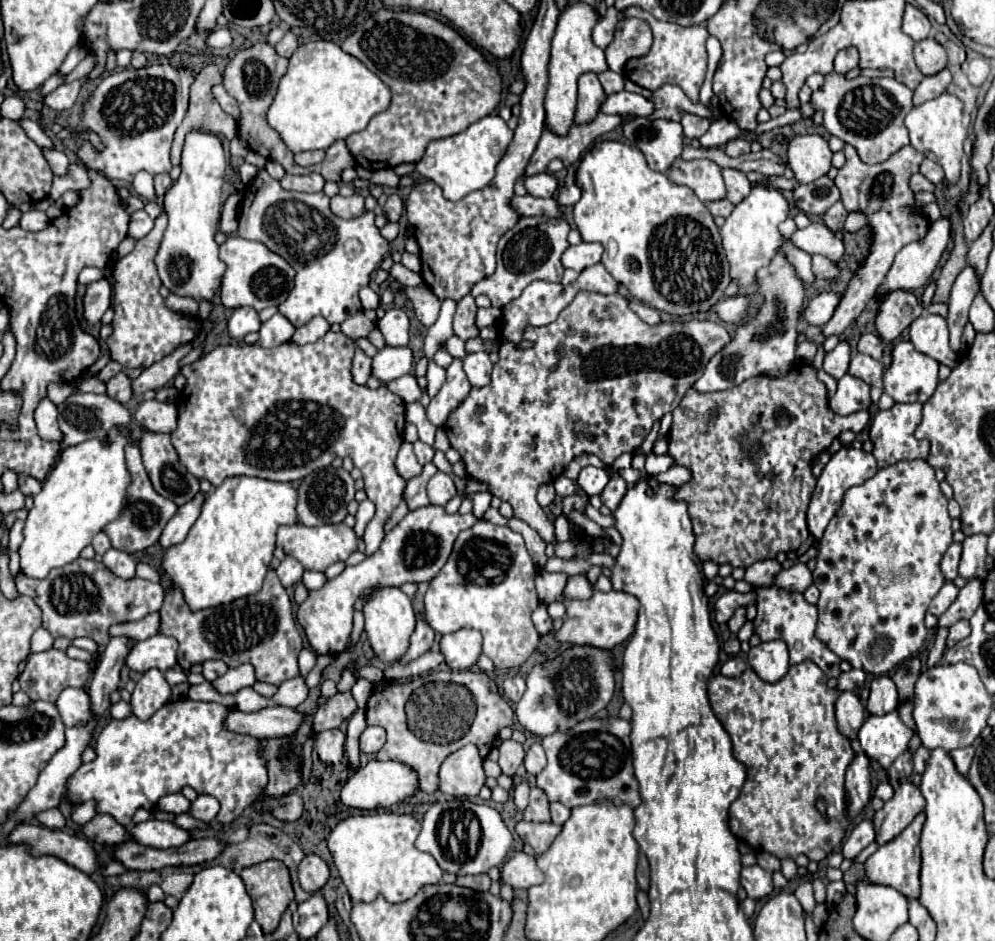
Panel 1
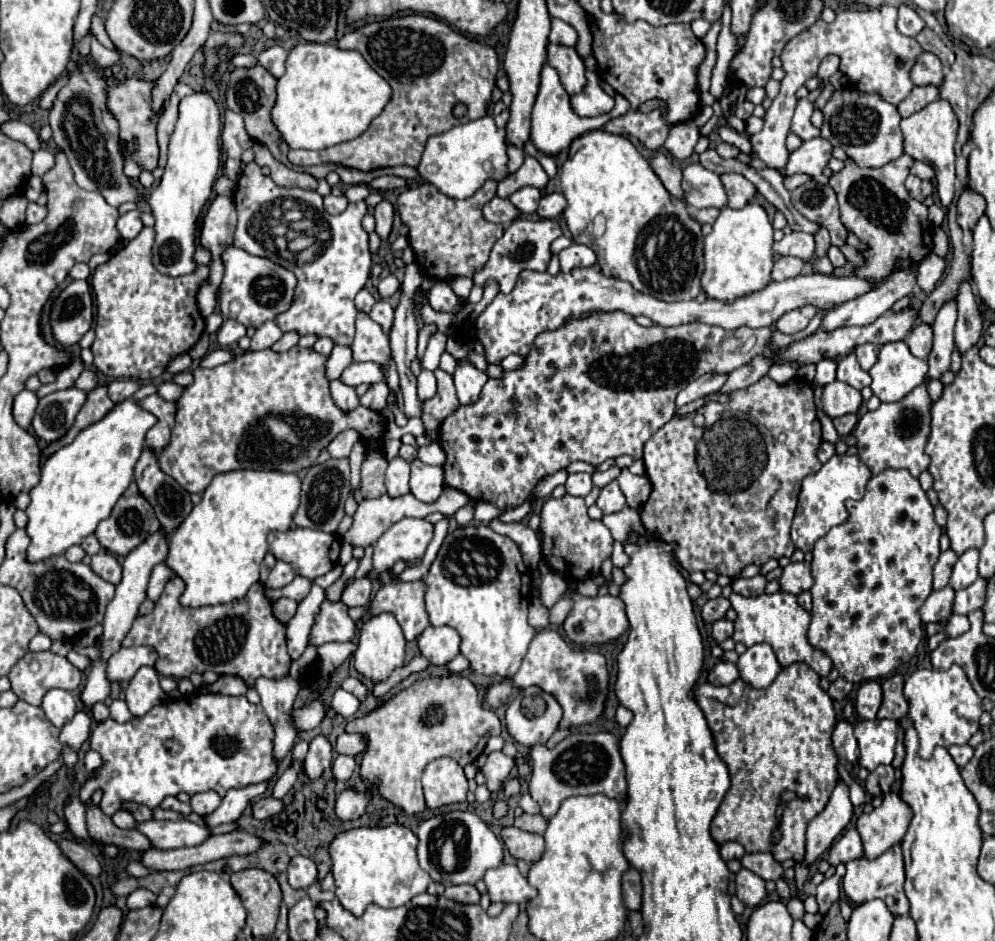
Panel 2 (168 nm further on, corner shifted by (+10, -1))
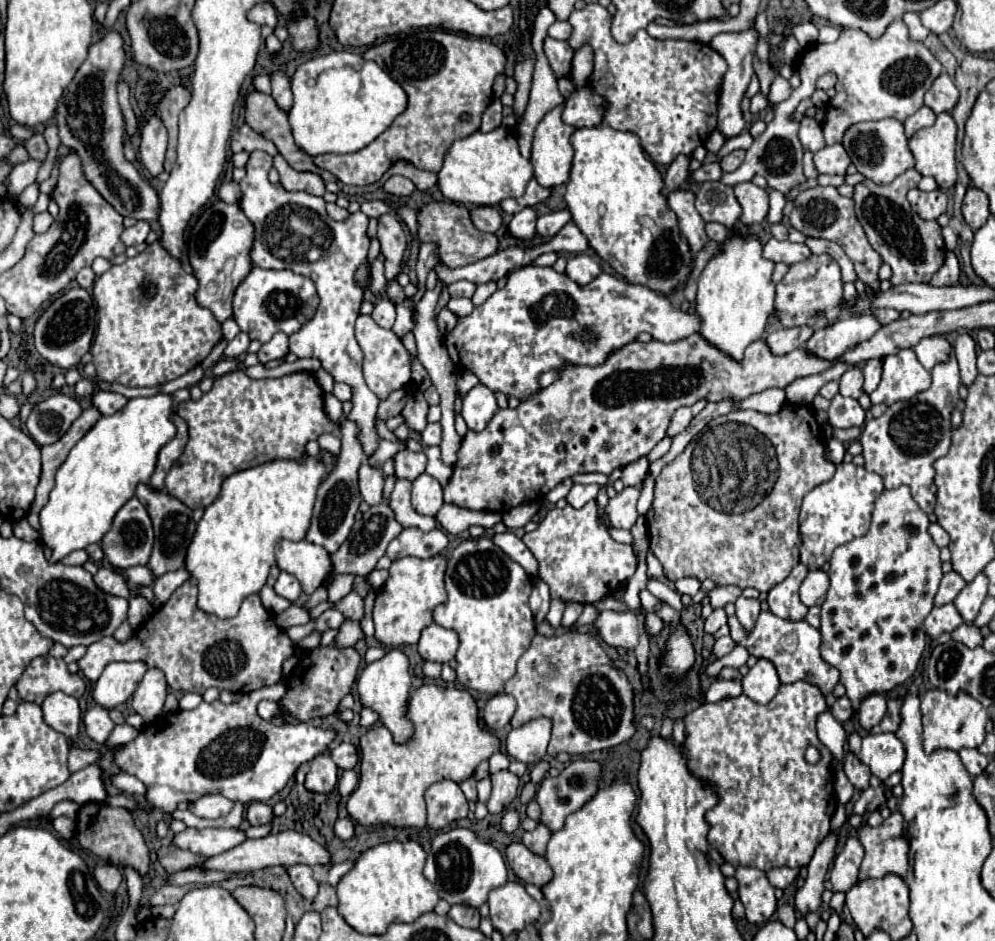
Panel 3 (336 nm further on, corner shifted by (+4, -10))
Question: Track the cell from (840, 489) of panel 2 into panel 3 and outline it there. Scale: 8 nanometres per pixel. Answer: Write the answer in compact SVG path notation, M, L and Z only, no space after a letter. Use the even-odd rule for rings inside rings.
M839 463L833 479L817 485L803 499L799 515L799 533L803 539L801 561L809 569L821 569L821 565L829 561L835 547L867 533L873 503L881 491L883 479L877 473L871 473L865 467L857 467L853 463Z

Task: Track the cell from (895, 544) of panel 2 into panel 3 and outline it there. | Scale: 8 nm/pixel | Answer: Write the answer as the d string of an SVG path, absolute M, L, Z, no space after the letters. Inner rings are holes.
M907 485L897 489L885 489L873 509L873 521L869 531L861 539L839 545L829 559L829 591L825 603L821 605L821 657L839 669L841 683L847 689L855 711L859 703L873 693L889 693L893 687L909 679L921 659L925 649L925 631L923 621L933 609L933 597L937 593L939 581L943 577L939 547L931 541L927 533L929 519L915 499Z

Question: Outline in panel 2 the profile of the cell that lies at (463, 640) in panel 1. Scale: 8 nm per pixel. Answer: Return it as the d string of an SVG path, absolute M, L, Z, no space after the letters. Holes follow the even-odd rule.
M427 626L417 638L421 654L435 666L445 666L459 654L461 638L451 626Z

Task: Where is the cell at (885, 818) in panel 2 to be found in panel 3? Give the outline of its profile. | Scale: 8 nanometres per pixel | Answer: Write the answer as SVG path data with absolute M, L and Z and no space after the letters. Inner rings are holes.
M893 811L879 827L863 825L859 829L859 841L865 847L859 879L883 877L887 873L905 877L909 867L909 845L899 811Z

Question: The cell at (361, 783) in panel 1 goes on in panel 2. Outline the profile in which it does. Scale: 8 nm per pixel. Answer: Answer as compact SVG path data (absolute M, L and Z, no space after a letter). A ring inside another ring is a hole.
M347 788L347 790L343 790L343 792L339 794L339 798L337 798L335 814L337 814L337 818L343 820L343 822L355 820L355 818L359 818L359 816L365 812L369 800L371 800L369 792L359 794L359 792L353 792L351 788Z

